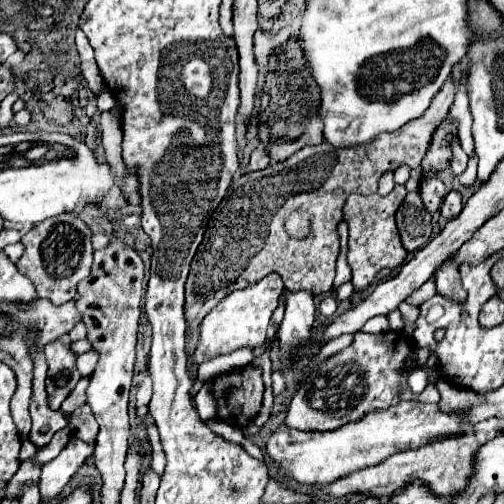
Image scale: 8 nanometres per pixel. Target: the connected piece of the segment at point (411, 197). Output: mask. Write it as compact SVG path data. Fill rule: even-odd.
M407 194L405 204L397 210L397 228L407 252L417 252L431 240L433 218L419 194Z

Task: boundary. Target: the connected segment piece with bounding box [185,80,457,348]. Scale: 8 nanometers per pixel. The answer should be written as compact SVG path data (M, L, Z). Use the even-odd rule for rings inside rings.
M447 80L441 92L433 98L421 120L411 120L397 132L383 132L375 140L349 148L335 148L327 142L307 146L283 162L273 162L269 168L249 172L233 180L225 200L209 218L205 238L191 262L191 272L185 288L185 318L187 342L193 348L193 330L199 328L205 314L233 290L247 288L271 272L283 278L289 292L309 290L315 296L327 294L333 288L335 260L339 254L337 226L343 218L347 196L357 192L369 196L377 192L377 182L385 172L395 172L401 164L417 168L425 156L435 128L447 118L453 104L457 84ZM293 210L311 214L311 234L305 240L293 240L283 228L283 220Z

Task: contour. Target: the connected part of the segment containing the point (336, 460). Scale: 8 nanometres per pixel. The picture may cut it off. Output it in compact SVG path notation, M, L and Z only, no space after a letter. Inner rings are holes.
M413 400L381 412L369 412L365 418L331 432L303 432L279 426L269 436L265 450L287 480L295 480L299 484L325 484L329 480L337 480L337 476L345 476L345 472L353 472L353 468L377 464L377 460L385 460L385 456L391 456L401 448L417 448L425 442L431 444L431 440L441 440L445 434L457 432L461 426L465 426L461 416L445 416L439 412L437 404Z

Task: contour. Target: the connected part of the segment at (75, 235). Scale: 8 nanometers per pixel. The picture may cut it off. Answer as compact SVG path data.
M71 212L55 216L53 220L43 220L27 234L23 234L21 244L25 246L25 252L23 258L17 262L17 270L35 284L41 298L47 298L53 304L65 304L67 300L75 298L77 284L91 272L91 236L91 228Z

